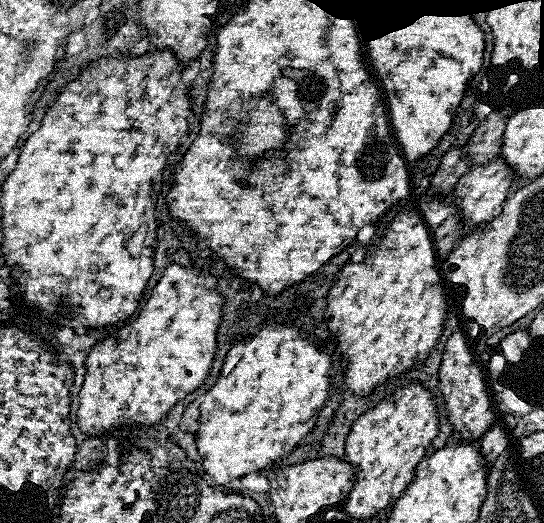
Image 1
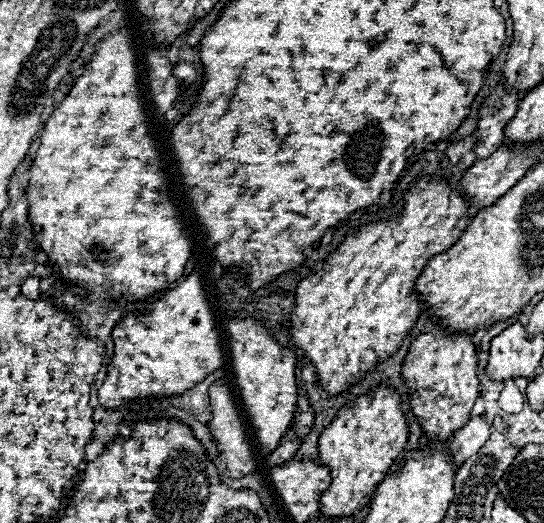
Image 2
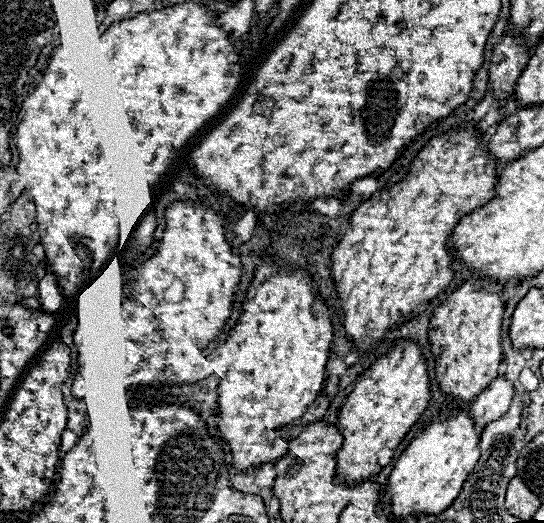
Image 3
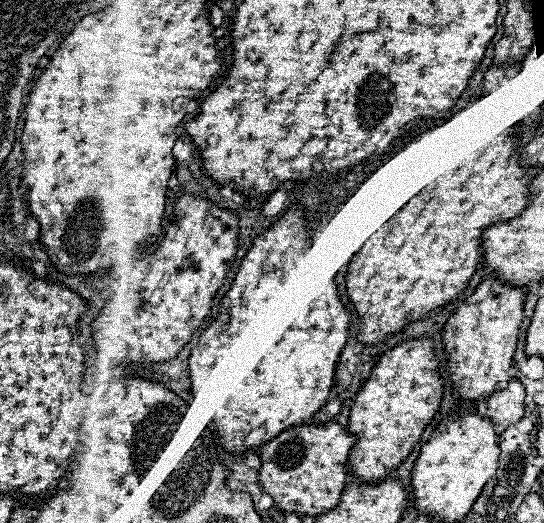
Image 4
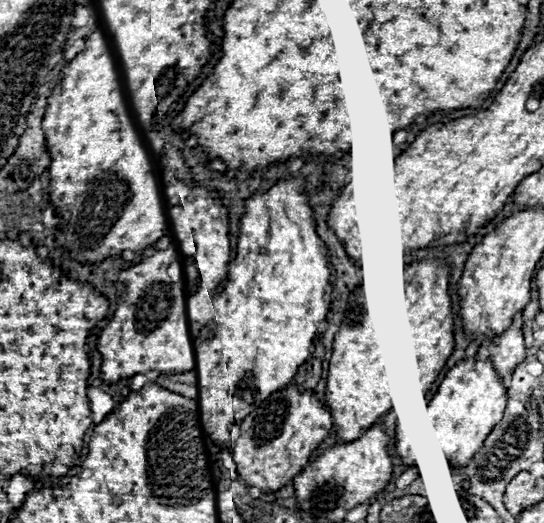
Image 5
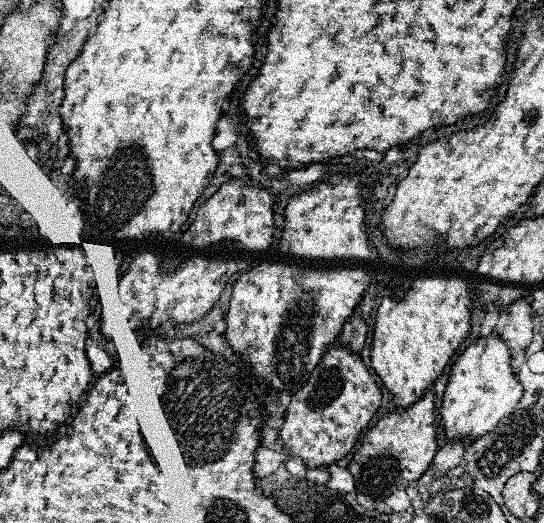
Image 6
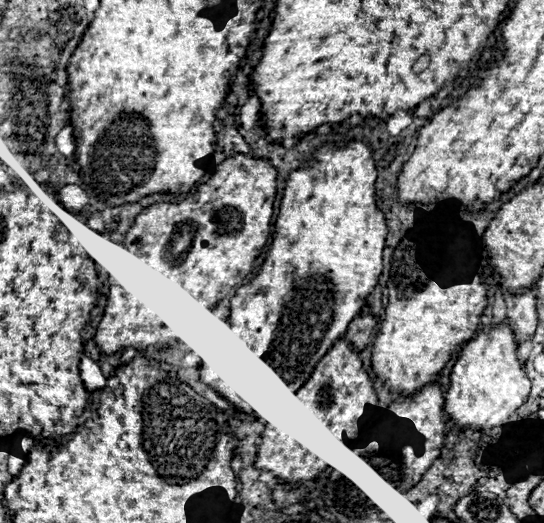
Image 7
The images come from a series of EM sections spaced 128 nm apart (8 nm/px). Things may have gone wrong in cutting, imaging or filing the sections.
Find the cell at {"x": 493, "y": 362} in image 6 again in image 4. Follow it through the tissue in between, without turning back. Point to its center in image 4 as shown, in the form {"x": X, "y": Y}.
{"x": 453, "y": 468}

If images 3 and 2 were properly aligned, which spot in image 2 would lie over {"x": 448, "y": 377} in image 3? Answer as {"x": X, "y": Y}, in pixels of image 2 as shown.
{"x": 431, "y": 398}

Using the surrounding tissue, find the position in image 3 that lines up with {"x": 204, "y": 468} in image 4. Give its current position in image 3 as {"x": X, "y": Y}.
{"x": 220, "y": 468}

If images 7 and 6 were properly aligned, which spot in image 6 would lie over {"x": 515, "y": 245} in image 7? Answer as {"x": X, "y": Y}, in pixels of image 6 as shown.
{"x": 517, "y": 261}

